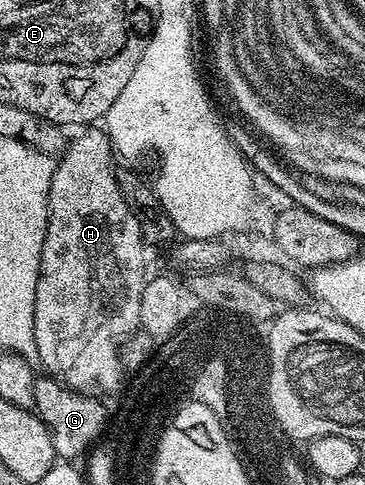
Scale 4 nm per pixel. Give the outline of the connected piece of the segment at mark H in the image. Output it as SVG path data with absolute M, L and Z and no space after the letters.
M86 128L81 132L75 133L78 135L76 135L75 138L71 137L69 139L66 149L62 151L54 168L52 184L50 185L50 195L48 196L48 216L50 219L48 220L48 228L46 229L46 235L44 236L44 248L42 249L42 255L40 256L40 272L38 273L38 283L36 284L36 304L34 305L34 335L36 336L36 348L38 349L38 362L40 363L40 366L43 366L43 368L46 369L43 371L45 371L49 377L57 378L63 386L68 386L71 390L78 391L79 394L103 396L102 394L108 393L109 390L116 389L118 386L118 381L121 380L122 374L124 375L124 367L120 357L122 343L125 342L131 334L135 333L139 327L141 327L141 298L144 296L144 288L148 279L148 273L146 273L146 253L148 253L148 247L146 243L142 241L142 233L140 232L140 224L138 223L137 216L135 216L128 208L128 204L124 200L124 196L116 184L116 165L114 166L114 154L116 158L116 150L112 145L111 135L107 133L105 129L103 129L104 131L94 129L98 128Z

